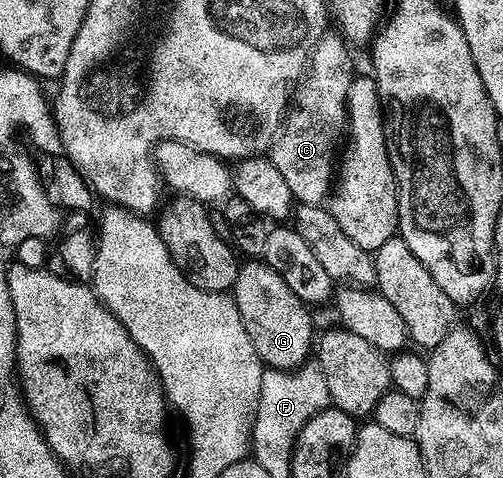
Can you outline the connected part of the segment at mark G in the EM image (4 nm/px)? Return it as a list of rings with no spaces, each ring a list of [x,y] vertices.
[[[263,260],[242,261],[231,297],[233,303],[239,308],[239,316],[247,328],[247,336],[251,336],[251,344],[255,344],[255,352],[268,369],[293,372],[306,365],[304,362],[309,358],[309,349],[312,346],[314,349],[315,346],[315,329],[312,324],[311,310],[307,303],[299,300],[299,296],[295,296],[295,292],[291,292],[291,288],[287,288],[287,280],[283,280],[279,272],[275,272]]]

